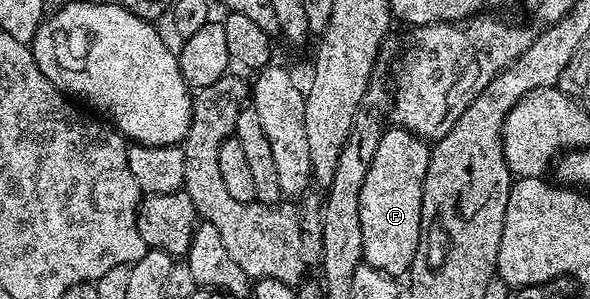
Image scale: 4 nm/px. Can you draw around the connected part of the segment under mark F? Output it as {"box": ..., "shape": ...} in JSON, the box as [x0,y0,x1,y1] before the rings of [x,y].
{"box":[359,127,431,279],"shape":[[[400,127],[392,128],[386,128],[382,132],[379,147],[375,147],[375,159],[371,159],[371,167],[367,171],[367,177],[363,179],[362,190],[359,191],[359,227],[363,229],[364,264],[375,267],[394,279],[401,279],[408,274],[415,251],[419,247],[423,183],[431,149],[422,138],[411,131]]]}

